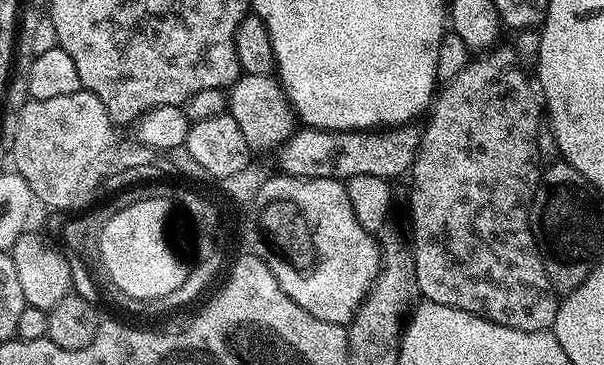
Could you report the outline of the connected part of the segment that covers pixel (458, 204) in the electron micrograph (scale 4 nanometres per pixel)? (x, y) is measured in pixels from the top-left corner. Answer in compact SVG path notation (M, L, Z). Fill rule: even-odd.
M498 45L493 49L487 49L477 57L471 58L469 65L460 69L460 73L456 73L456 77L449 79L443 86L446 88L443 91L441 88L433 100L432 110L429 112L429 115L431 114L430 120L427 121L426 128L424 126L421 128L418 152L408 172L408 180L410 179L410 231L408 227L408 238L416 257L418 293L425 302L448 305L452 309L467 311L482 319L492 321L496 325L504 325L508 329L550 331L556 321L560 299L548 277L546 266L542 260L542 252L538 250L538 243L534 240L534 234L530 228L530 207L534 204L534 194L538 192L540 182L536 137L539 129L544 126L544 107L540 102L539 92L536 90L531 76L529 79L525 69L522 68L523 60L518 52L514 50L513 46L502 46Z

